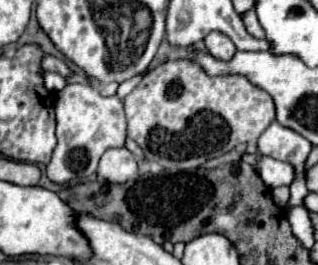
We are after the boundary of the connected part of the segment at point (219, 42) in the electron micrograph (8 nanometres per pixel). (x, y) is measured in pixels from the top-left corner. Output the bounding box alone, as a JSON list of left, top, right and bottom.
[204,32,236,60]

